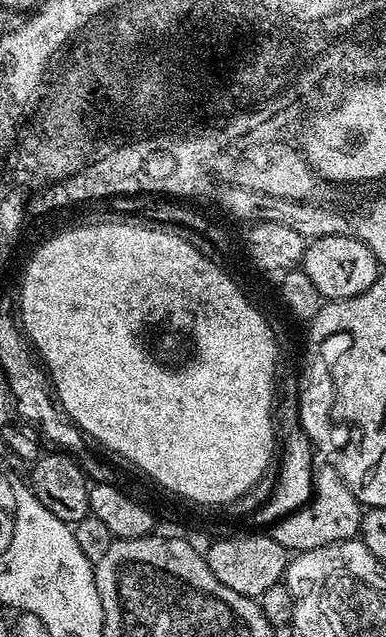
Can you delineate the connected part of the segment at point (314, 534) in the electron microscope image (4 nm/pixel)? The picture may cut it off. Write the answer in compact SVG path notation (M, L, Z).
M328 464L315 471L314 493L308 505L275 523L270 533L272 538L289 552L322 548L331 542L345 542L348 538L356 538L360 529L361 510L362 507L350 492L350 488L346 488L346 480L342 480L335 465Z

